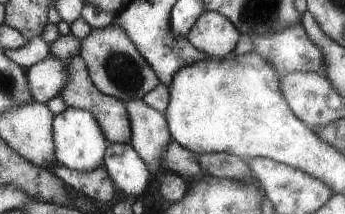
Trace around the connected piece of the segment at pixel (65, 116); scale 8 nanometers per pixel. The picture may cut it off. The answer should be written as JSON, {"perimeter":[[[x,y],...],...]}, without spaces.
{"perimeter":[[[67,107],[55,116],[53,124],[55,154],[66,169],[88,173],[97,170],[105,162],[107,147],[110,145],[98,120],[91,112]]]}

